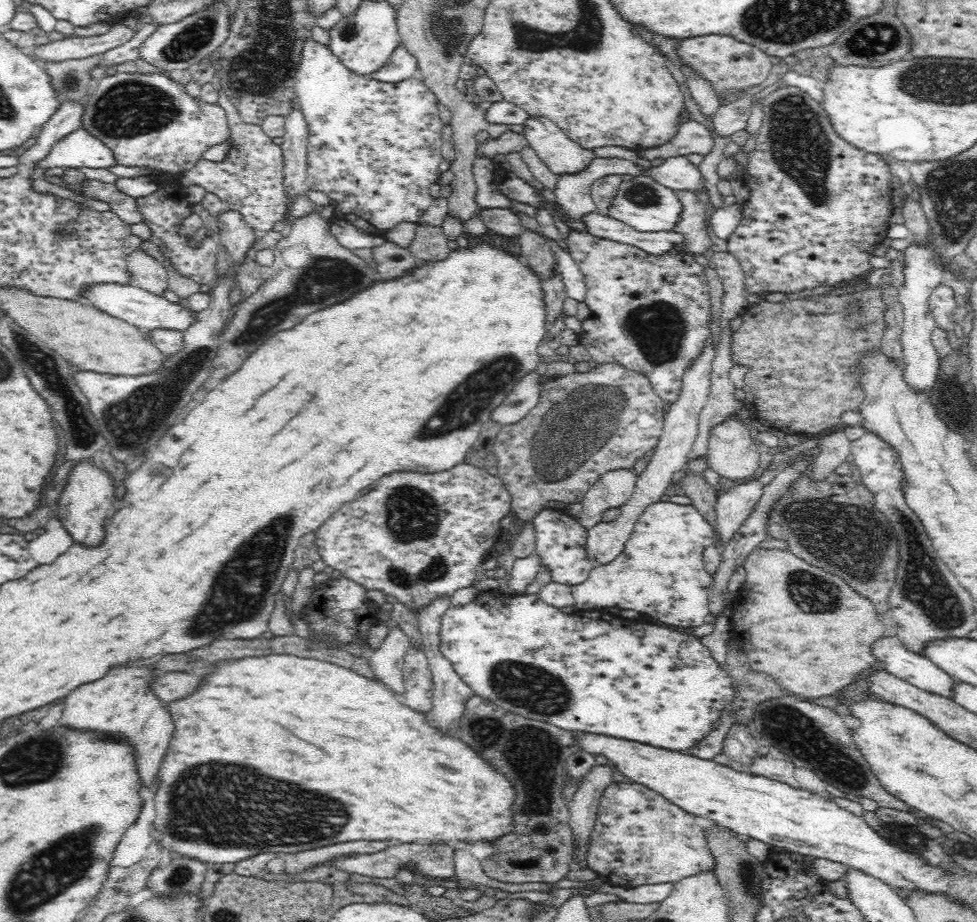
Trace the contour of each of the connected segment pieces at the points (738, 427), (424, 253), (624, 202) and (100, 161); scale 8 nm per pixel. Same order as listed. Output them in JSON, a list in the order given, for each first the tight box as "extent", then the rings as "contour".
[{"extent":[704,419,765,480],"contour":[[[729,419],[710,430],[704,459],[721,478],[738,480],[752,476],[765,455],[745,423]]]},{"extent":[409,224,452,261],"contour":[[[418,224],[409,246],[412,256],[424,261],[444,260],[452,250],[448,248],[448,239],[441,227]]]},{"extent":[608,172,682,232],"contour":[[[648,172],[640,174],[640,176],[622,174],[618,177],[621,178],[621,181],[608,208],[610,217],[621,220],[640,232],[668,232],[673,230],[680,220],[682,212],[682,201],[678,198],[677,191],[662,186]]]},{"extent":[33,126,116,168],"contour":[[[80,126],[60,137],[50,150],[33,164],[33,168],[110,168],[116,164],[116,153]]]}]

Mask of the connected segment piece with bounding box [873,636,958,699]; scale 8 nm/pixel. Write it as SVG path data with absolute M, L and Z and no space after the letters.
M883 636L881 639L878 639L873 644L873 653L877 660L884 664L886 672L905 680L908 684L913 684L920 690L950 699L953 698L954 686L958 682L947 672L938 668L938 665L934 664L934 661L931 661L928 657L906 650L895 637Z

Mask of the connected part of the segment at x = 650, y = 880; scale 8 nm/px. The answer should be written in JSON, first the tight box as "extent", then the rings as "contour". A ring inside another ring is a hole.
{"extent":[586,782,715,887],"contour":[[[614,782],[605,789],[596,808],[594,829],[586,846],[586,866],[598,876],[609,877],[613,884],[634,887],[642,884],[675,883],[681,878],[710,871],[715,867],[714,855],[704,839],[704,831],[696,822],[697,817],[646,786]]]}

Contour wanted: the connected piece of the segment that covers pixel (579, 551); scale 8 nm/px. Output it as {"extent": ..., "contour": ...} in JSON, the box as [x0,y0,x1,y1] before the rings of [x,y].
{"extent":[529,508,597,586],"contour":[[[542,508],[529,520],[529,524],[534,533],[533,554],[540,559],[540,566],[546,567],[552,581],[572,586],[582,582],[587,577],[587,572],[597,564],[586,557],[586,527],[580,524],[576,516],[569,516],[566,510]]]}

